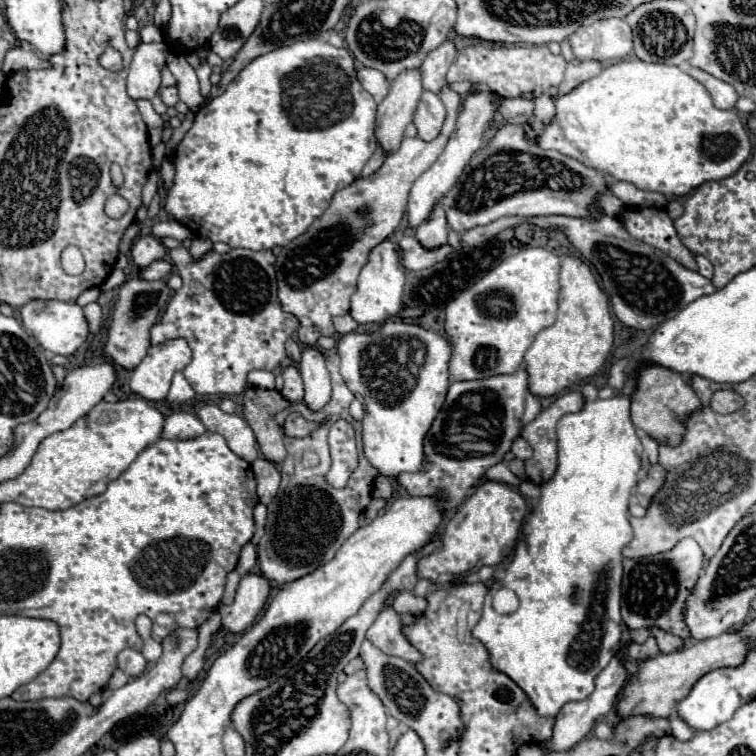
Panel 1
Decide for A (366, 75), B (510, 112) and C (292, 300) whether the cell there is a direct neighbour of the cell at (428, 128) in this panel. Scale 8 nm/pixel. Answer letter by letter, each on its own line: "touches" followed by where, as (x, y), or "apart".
A: apart
B: apart
C: touches (442, 125)

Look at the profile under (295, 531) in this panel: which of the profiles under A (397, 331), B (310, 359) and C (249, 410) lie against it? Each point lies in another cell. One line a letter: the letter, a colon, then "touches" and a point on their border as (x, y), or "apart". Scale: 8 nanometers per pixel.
A: touches (342, 375)
B: touches (331, 388)
C: touches (280, 411)

